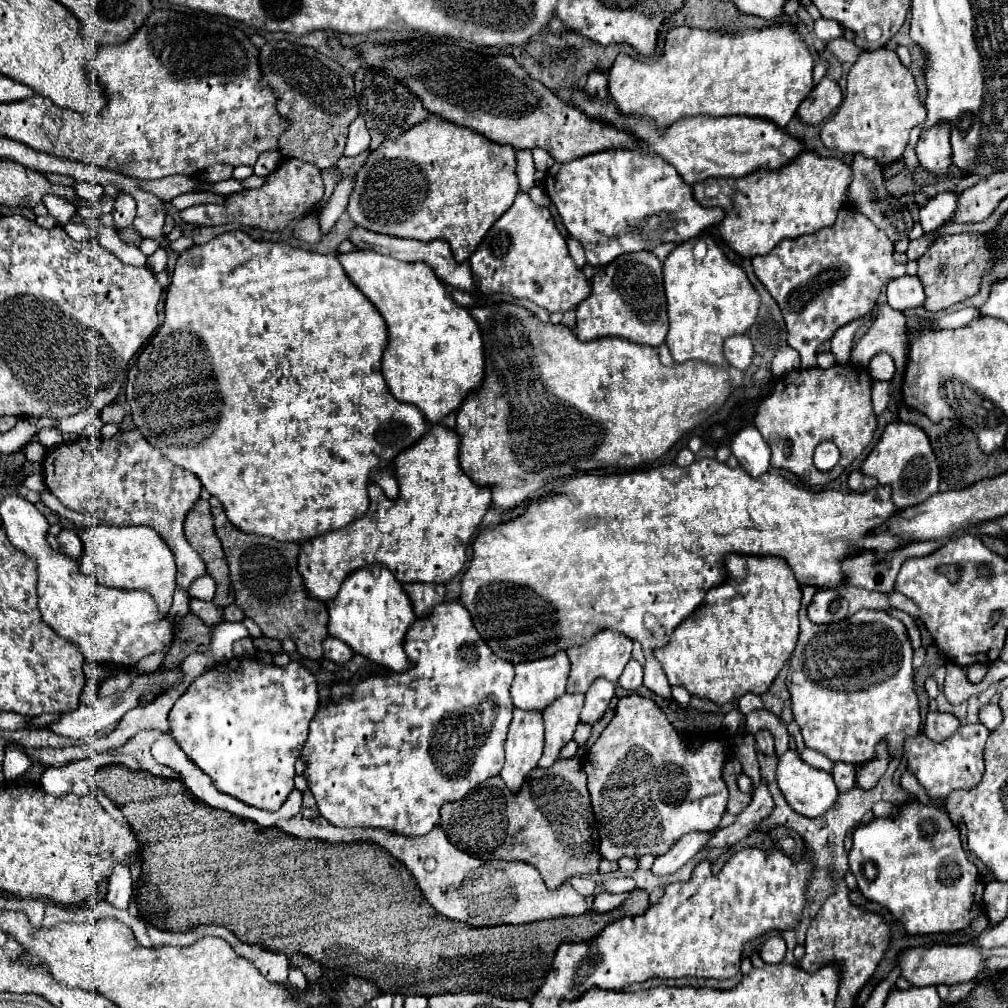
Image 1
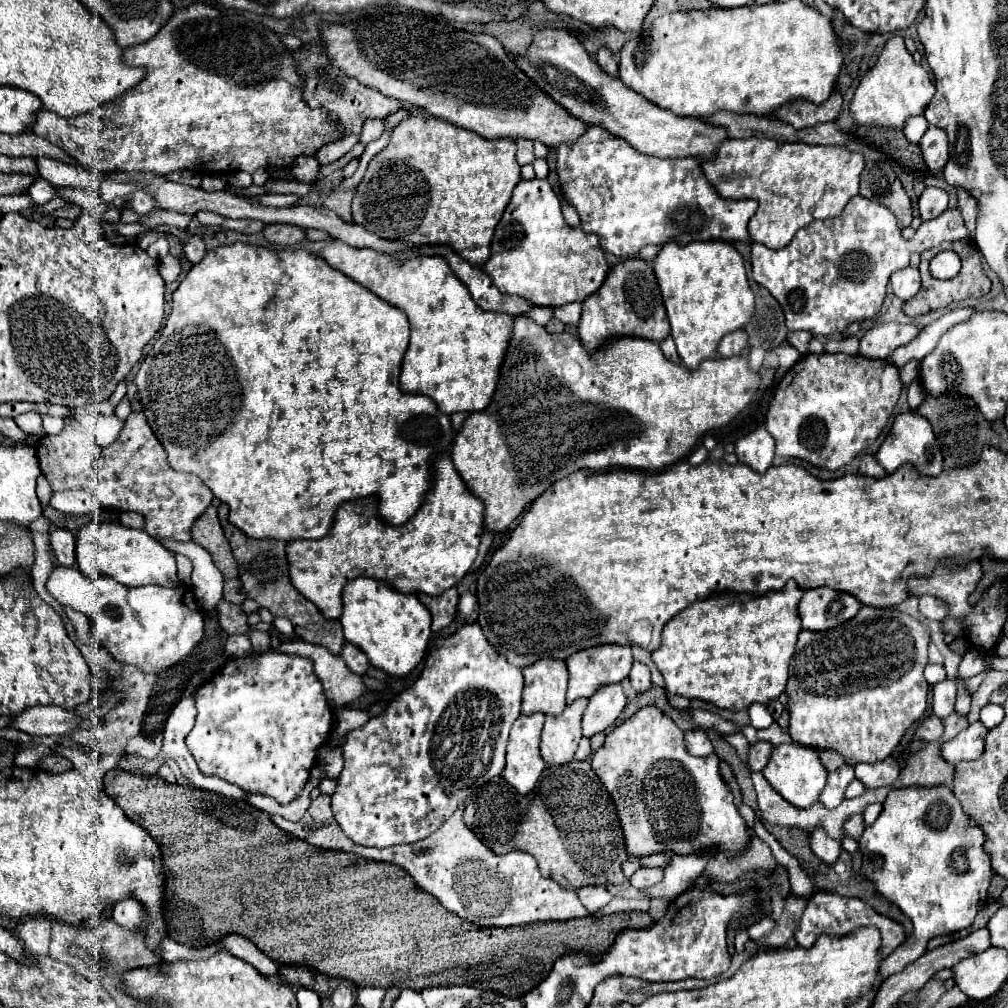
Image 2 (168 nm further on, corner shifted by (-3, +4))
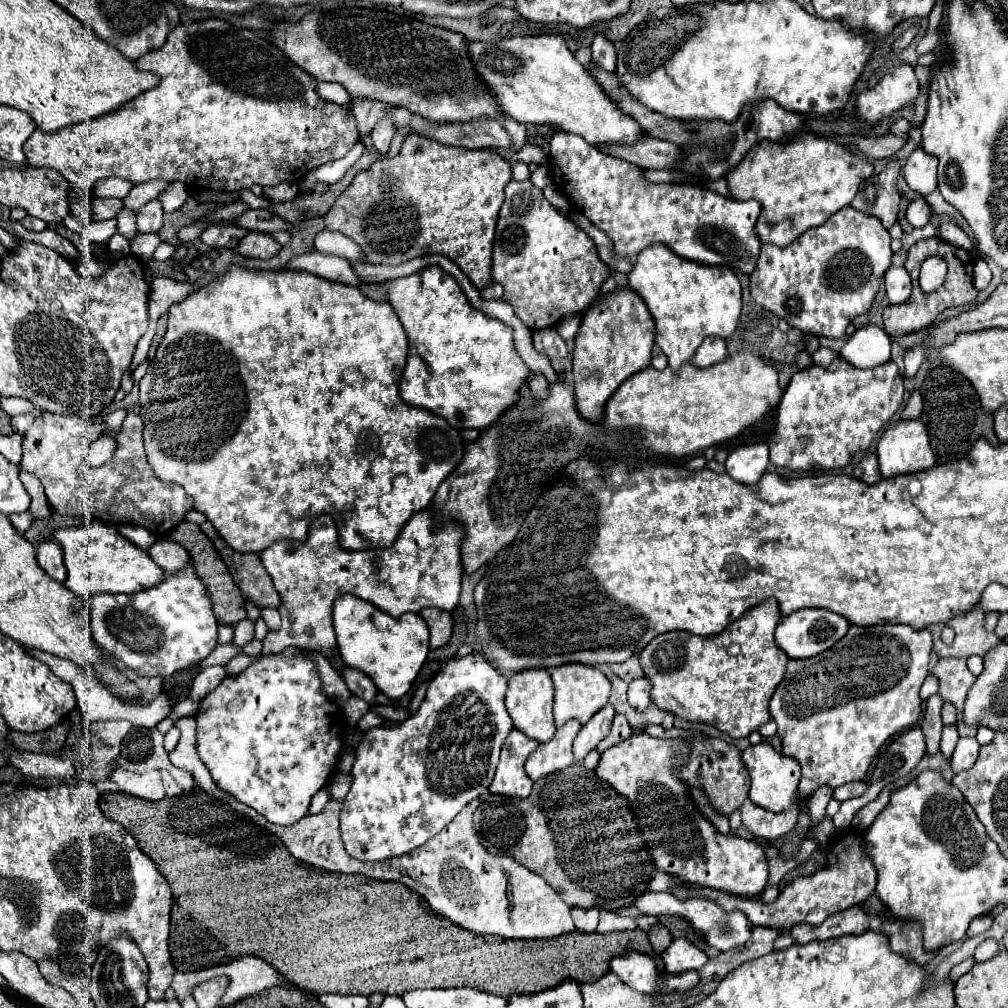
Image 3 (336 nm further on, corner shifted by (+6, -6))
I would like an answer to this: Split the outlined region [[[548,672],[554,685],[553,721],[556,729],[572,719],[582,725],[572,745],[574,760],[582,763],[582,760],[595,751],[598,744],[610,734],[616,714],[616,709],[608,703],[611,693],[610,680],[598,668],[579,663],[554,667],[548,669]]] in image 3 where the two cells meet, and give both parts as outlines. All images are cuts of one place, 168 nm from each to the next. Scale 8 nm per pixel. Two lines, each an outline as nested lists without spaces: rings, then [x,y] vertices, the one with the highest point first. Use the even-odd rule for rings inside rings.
[[[568,663],[548,669],[548,672],[554,685],[553,721],[556,729],[572,719],[585,725],[594,714],[608,704],[611,693],[610,680],[598,668],[592,665]]]
[[[608,703],[587,724],[582,725],[572,745],[574,760],[582,763],[588,754],[596,750],[598,744],[610,734],[615,714],[616,709]]]

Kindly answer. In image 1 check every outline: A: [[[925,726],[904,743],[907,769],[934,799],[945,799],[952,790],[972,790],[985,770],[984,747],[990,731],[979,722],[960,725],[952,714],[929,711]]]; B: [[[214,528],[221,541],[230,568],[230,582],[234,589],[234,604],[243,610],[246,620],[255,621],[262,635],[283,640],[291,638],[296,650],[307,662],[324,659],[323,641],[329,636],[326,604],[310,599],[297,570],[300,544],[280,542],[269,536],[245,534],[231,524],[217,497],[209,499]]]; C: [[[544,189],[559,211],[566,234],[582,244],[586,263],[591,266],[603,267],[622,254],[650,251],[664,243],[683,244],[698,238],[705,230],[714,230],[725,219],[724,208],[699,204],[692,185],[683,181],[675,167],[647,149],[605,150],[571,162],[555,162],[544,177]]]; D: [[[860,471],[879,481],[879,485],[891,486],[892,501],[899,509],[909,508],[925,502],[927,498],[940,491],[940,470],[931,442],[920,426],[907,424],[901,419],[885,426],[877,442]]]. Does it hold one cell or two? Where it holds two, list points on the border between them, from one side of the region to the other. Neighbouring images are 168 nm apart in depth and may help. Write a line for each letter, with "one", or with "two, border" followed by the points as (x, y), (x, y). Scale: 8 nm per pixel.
A: two, border (960, 725), (950, 736), (938, 742), (930, 739), (921, 731)
B: one
C: one
D: one

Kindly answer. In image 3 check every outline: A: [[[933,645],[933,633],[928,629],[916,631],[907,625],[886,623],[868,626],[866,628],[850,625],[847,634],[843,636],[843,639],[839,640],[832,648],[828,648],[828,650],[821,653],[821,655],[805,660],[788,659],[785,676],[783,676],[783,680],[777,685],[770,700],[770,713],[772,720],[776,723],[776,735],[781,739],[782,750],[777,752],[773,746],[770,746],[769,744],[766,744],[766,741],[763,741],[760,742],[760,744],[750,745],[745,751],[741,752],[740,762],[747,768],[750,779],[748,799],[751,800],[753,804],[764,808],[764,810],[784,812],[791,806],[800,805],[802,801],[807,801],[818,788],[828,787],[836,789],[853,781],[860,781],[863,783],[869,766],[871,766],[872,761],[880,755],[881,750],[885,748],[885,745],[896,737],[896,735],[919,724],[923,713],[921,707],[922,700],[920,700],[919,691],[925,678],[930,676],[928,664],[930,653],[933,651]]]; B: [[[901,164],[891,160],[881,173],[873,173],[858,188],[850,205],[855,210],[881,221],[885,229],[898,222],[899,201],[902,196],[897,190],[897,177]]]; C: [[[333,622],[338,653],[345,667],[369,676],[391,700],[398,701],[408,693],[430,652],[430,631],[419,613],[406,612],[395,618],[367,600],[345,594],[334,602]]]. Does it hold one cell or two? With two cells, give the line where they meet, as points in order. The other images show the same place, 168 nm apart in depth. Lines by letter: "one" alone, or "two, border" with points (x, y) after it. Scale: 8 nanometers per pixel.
A: two, border (779, 753), (791, 757), (800, 768), (796, 795), (801, 801)
B: one
C: one

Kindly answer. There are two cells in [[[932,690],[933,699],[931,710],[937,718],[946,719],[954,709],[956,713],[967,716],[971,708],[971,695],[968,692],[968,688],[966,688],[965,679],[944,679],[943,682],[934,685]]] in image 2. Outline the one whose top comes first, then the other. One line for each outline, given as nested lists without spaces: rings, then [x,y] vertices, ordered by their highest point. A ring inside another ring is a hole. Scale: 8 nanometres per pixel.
[[[957,678],[955,679],[957,686],[955,710],[960,715],[967,716],[971,708],[971,695],[966,688],[966,680]]]
[[[944,679],[932,687],[932,708],[937,718],[946,719],[955,709],[957,686],[955,679]]]

